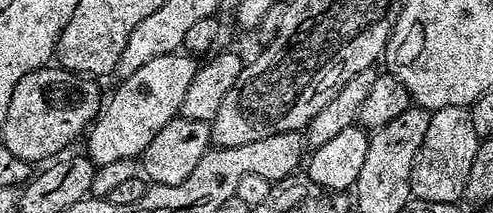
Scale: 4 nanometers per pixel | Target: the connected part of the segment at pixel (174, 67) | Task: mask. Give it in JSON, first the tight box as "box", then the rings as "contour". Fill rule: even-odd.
{"box":[85,52,197,167],"contour":[[[186,52],[157,56],[149,64],[141,64],[137,72],[122,79],[111,99],[106,99],[98,118],[86,133],[85,153],[96,167],[113,164],[113,160],[138,159],[149,148],[149,140],[169,124],[183,109],[185,88],[193,84],[197,62]]]}

